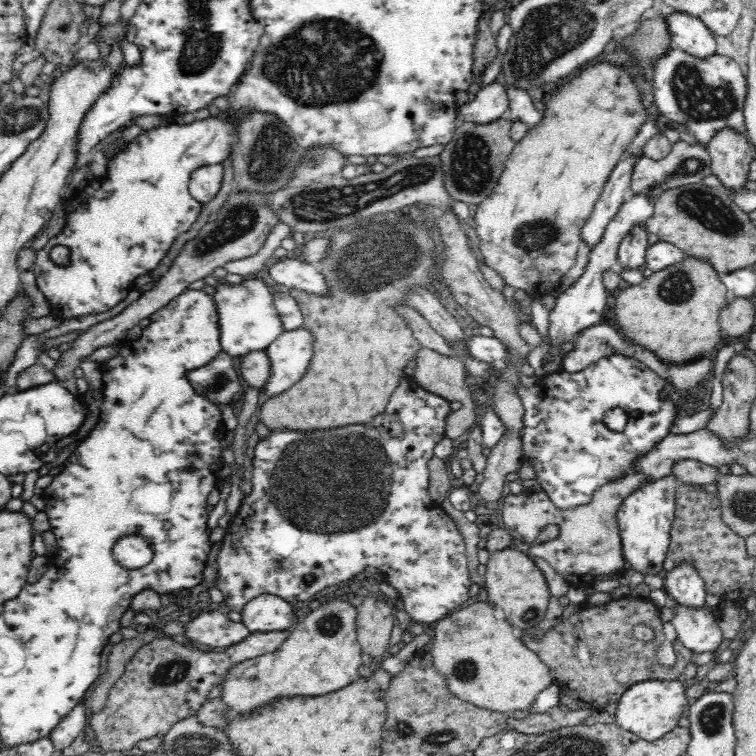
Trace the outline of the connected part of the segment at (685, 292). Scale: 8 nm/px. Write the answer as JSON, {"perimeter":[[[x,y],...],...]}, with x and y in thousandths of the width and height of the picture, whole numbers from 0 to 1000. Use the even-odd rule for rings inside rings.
{"perimeter":[[[907,339],[817,389],[813,415],[820,439],[882,481],[907,481],[937,471],[954,455],[951,421],[964,394],[939,347]]]}

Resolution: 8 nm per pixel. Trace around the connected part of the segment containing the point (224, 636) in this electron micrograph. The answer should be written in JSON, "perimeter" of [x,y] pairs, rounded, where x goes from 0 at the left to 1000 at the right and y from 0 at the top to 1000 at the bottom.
{"perimeter":[[[283,806],[266,811],[246,824],[246,835],[237,845],[246,849],[262,849],[267,854],[302,857],[320,849],[329,835],[319,823],[307,821],[291,807]]]}

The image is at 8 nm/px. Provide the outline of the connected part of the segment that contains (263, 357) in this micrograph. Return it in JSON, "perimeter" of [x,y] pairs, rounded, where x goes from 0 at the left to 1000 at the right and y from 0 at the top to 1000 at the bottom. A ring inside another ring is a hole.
{"perimeter":[[[352,463],[332,464],[313,476],[313,492],[331,512],[348,517],[349,508],[354,505],[357,493],[360,493],[360,484]]]}

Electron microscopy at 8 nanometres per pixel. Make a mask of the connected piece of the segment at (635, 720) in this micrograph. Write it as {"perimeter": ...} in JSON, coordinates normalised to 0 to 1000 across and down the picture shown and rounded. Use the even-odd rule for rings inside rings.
{"perimeter":[[[856,899],[839,903],[819,923],[813,942],[813,956],[856,980],[866,980],[897,962],[905,934],[910,930],[905,919],[905,901]]]}

